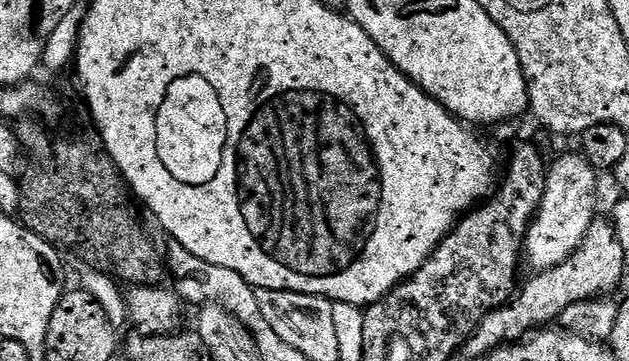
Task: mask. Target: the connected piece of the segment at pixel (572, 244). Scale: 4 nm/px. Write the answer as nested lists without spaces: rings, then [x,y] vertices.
[[[580,152],[577,153],[567,153],[555,161],[552,160],[548,166],[545,195],[541,199],[541,207],[535,212],[535,219],[528,227],[527,237],[523,240],[526,264],[528,261],[531,265],[539,265],[535,267],[550,267],[565,263],[565,259],[569,259],[569,255],[573,255],[573,251],[581,247],[589,227],[597,220],[597,213],[595,213],[597,173],[588,160],[590,158]]]

